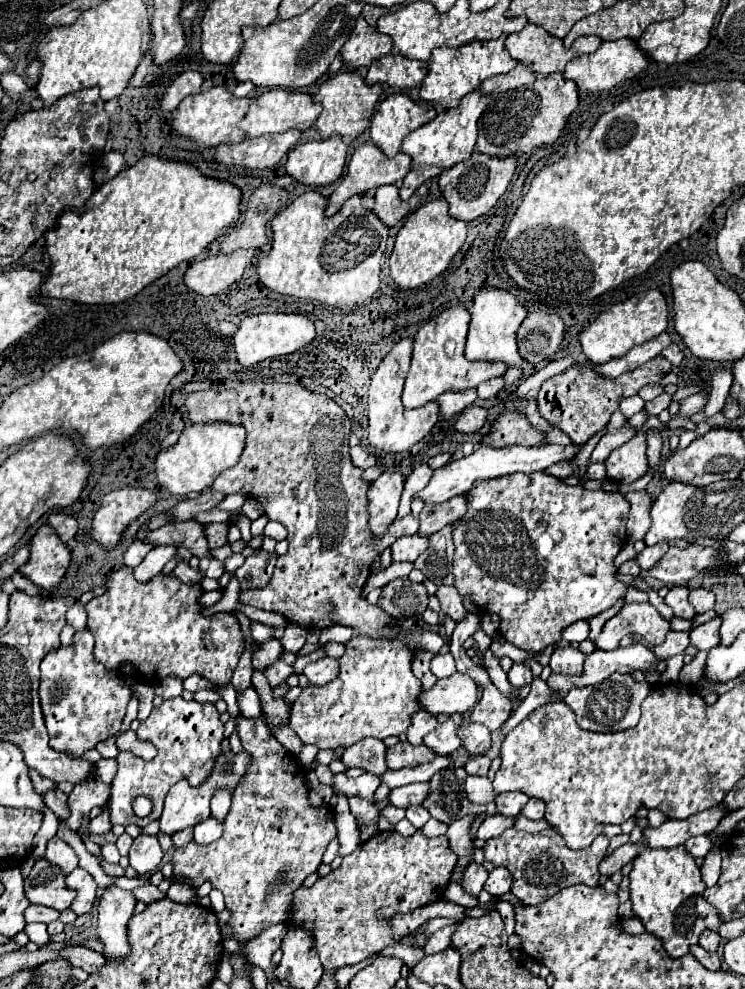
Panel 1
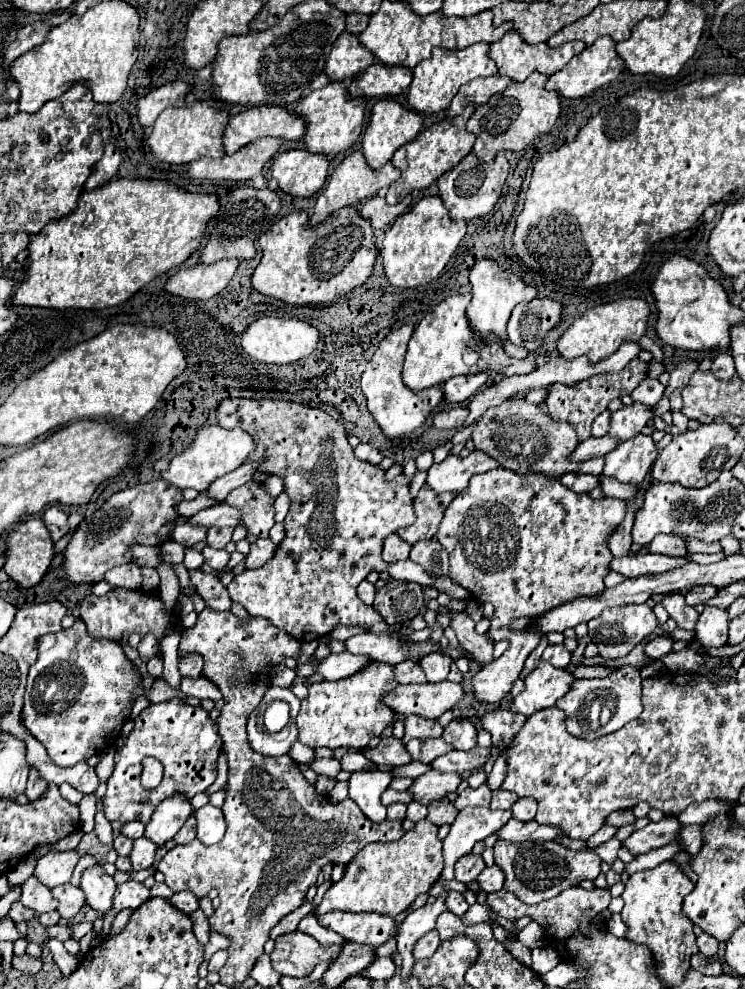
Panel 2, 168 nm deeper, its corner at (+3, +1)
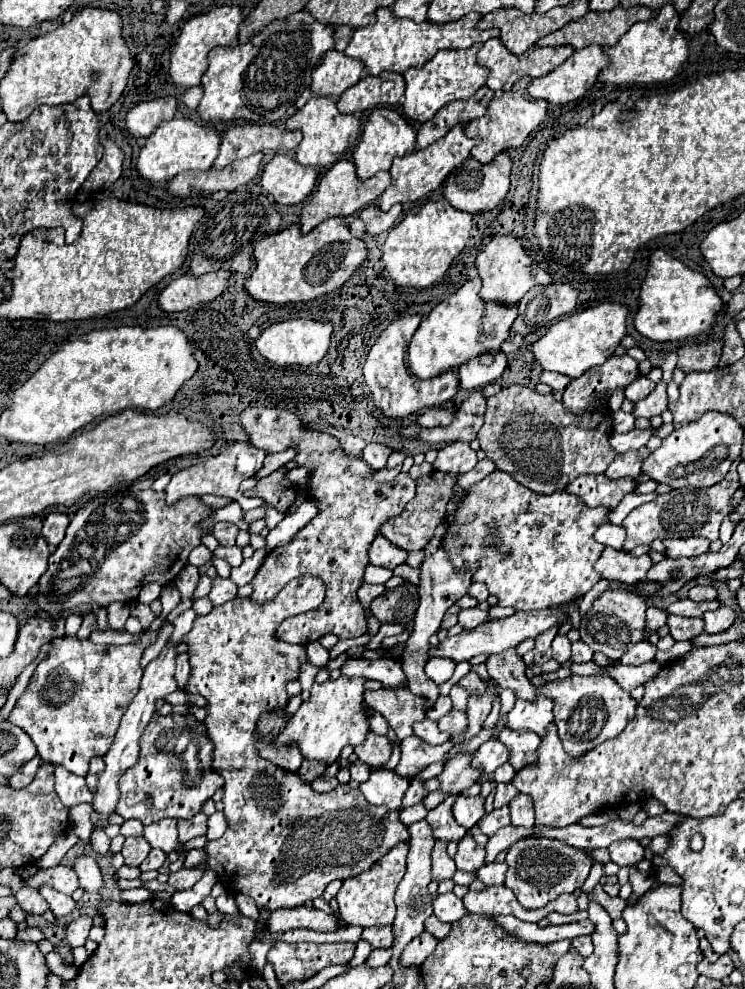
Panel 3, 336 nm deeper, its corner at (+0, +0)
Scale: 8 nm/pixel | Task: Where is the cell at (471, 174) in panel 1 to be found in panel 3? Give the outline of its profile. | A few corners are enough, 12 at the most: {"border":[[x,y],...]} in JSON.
{"border":[[505,152],[481,164],[467,158],[443,196],[469,214],[493,210],[511,186]]}

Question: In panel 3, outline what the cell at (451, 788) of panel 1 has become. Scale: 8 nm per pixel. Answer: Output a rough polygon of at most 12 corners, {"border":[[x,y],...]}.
{"border":[[449,796],[427,814],[433,836],[443,842],[459,842],[465,836]]}

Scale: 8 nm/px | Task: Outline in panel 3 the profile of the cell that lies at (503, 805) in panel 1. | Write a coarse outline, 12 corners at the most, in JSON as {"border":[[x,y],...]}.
{"border":[[497,784],[495,808],[505,806],[519,792],[511,784]]}

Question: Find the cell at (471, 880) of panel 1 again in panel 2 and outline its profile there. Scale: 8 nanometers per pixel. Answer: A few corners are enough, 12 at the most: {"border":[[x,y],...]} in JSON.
{"border":[[466,855],[456,863],[456,879],[474,883],[486,863],[478,855]]}

